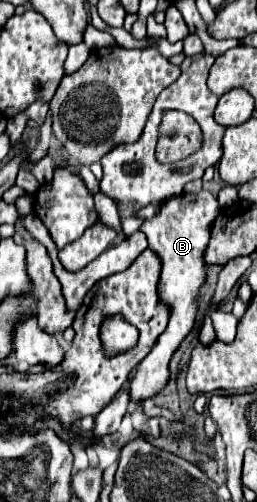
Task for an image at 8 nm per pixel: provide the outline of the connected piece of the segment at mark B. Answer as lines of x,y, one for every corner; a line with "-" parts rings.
201,190
199,194
181,194
181,196
169,196
163,206
157,210
157,214
149,220
143,220
141,228
149,240
149,248
159,252
159,258
163,260
163,274
159,282
161,298
171,306
171,318
167,330
159,336
155,348
143,358
143,362
137,368
135,378
129,380
131,386
131,402
147,400
155,396
169,380
169,360
173,352
179,348
181,340
189,334
195,322
197,312
197,292
205,282
207,266
203,262
203,250
207,248
209,236
211,236
211,222
215,220
215,214
219,214
219,202
209,190

